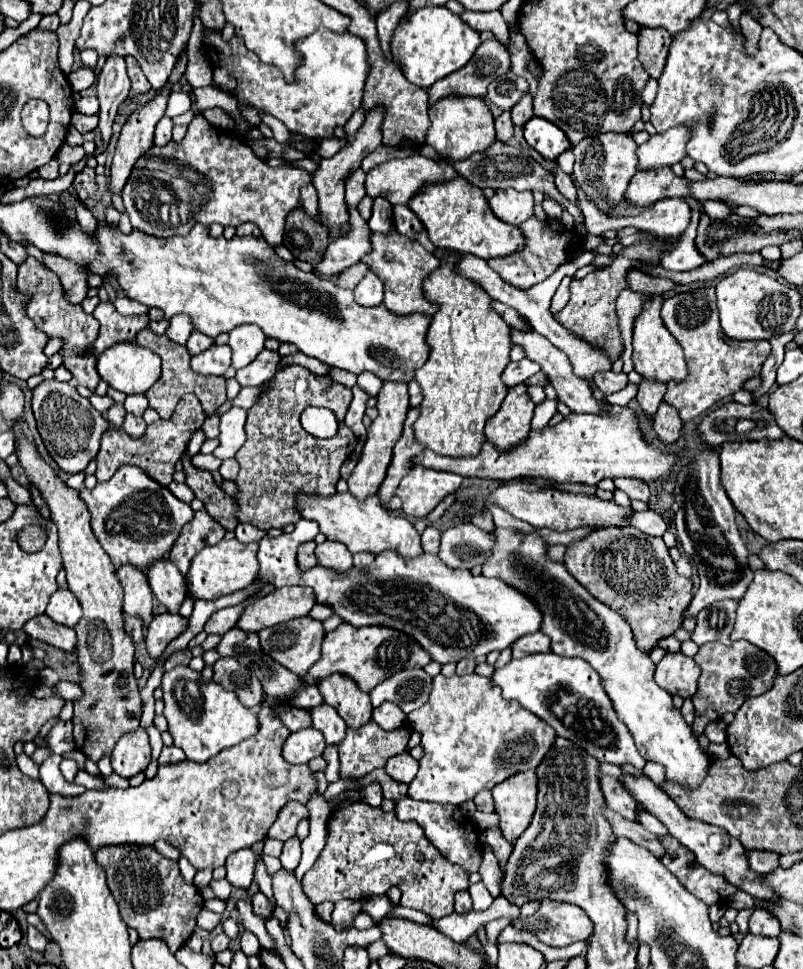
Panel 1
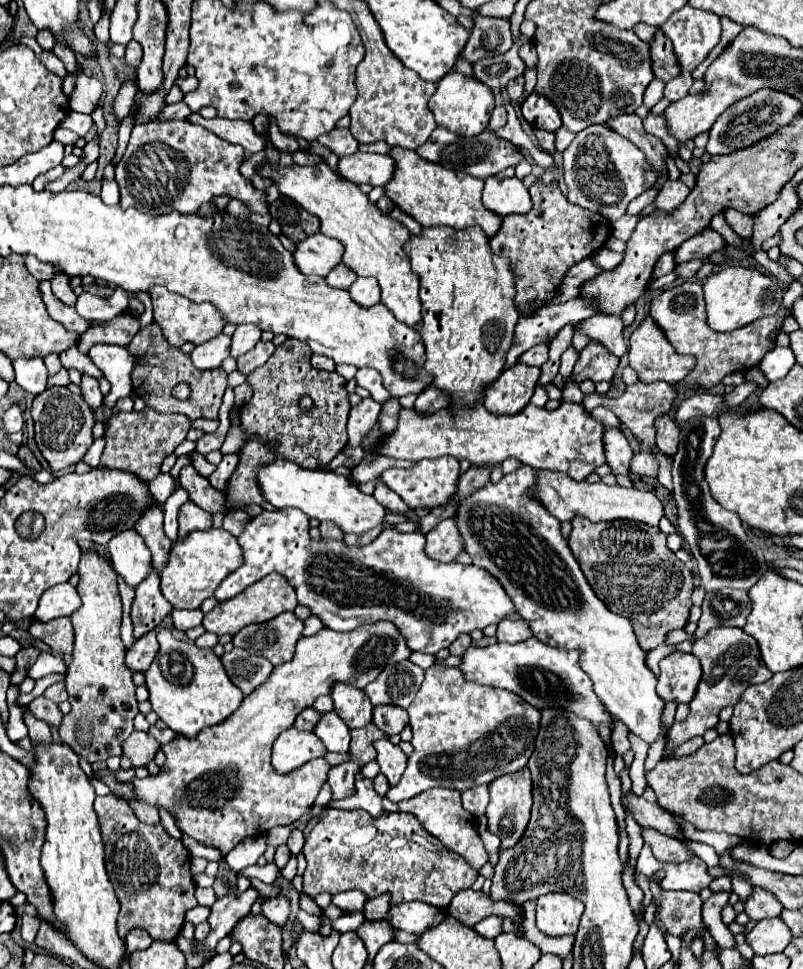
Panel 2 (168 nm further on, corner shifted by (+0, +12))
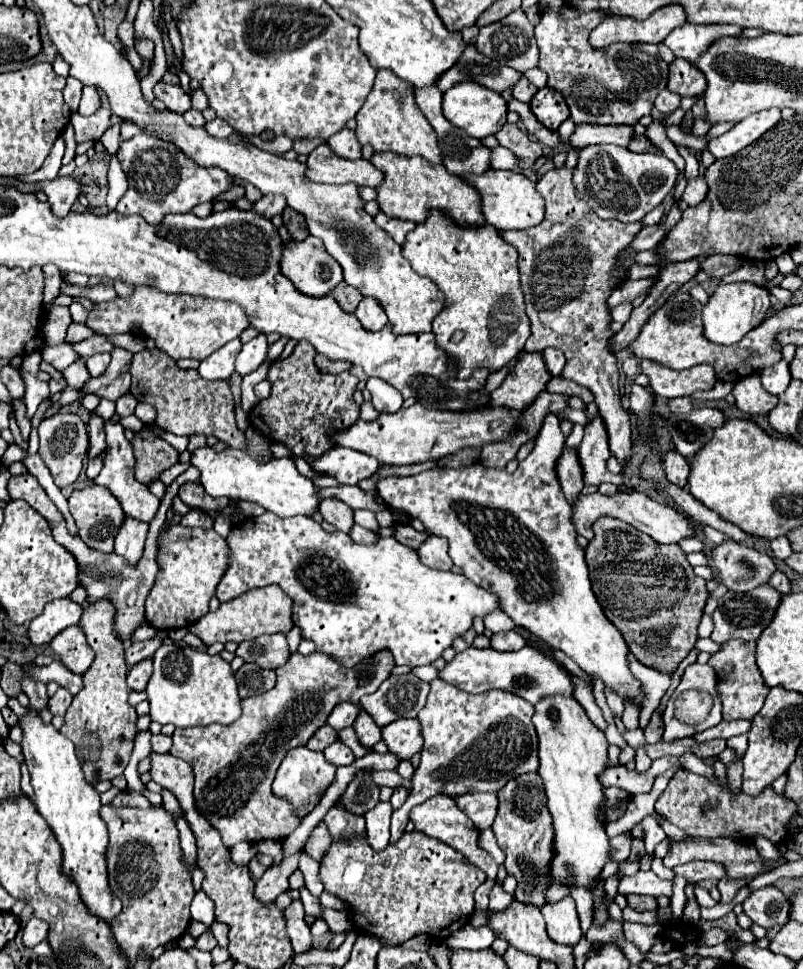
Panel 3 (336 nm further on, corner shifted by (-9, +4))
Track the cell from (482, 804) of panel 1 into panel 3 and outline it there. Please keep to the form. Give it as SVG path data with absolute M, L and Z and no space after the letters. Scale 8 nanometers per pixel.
M466 792L462 796L454 796L458 802L458 808L466 812L466 816L474 822L478 830L486 830L492 826L496 818L498 798L496 794L482 794L482 792Z

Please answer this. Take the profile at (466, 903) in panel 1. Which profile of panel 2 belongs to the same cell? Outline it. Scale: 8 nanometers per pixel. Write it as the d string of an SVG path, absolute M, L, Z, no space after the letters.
M471 888L457 892L457 896L453 896L451 906L449 906L449 914L465 926L475 926L477 922L493 914L501 918L517 920L519 912L515 910L517 906L507 904L507 902L491 902L491 898L487 898L483 892L475 892Z

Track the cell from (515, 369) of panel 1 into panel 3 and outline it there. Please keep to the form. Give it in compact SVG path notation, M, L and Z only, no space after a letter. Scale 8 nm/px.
M546 348L542 354L544 354L544 362L546 362L550 374L552 376L560 376L562 368L566 364L566 358L562 356L562 350L558 350L558 348Z

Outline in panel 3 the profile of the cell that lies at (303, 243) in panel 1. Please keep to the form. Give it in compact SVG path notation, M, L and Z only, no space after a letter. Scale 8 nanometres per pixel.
M286 206L284 212L282 212L282 218L284 218L284 226L288 228L288 232L290 232L290 236L294 240L308 238L308 228L306 228L306 222L304 222L302 214L298 214L296 210L292 210L290 206Z

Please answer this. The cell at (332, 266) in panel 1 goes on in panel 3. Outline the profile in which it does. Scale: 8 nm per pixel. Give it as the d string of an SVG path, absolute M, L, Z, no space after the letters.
M308 236L306 240L290 240L288 244L284 244L282 250L282 260L280 260L280 268L282 274L286 274L286 278L306 296L326 296L336 284L342 282L342 268L338 266L338 262L326 252L322 240Z

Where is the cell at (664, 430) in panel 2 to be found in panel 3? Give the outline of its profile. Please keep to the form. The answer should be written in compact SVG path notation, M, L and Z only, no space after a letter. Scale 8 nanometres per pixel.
M670 450L664 456L664 470L666 470L666 480L670 484L676 484L680 488L686 486L686 478L690 474L690 466L686 462L686 458L674 450Z

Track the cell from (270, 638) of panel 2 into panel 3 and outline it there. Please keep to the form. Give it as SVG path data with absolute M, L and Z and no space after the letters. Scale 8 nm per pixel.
M270 634L270 636L258 636L254 640L238 644L236 656L240 656L244 662L254 662L260 668L274 670L288 660L290 652L284 634Z

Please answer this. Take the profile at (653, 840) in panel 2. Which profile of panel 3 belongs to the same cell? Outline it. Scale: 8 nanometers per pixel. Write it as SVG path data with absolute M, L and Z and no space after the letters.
M706 860L676 866L674 872L676 872L676 876L684 876L692 884L696 884L700 880L722 880L722 878L726 878L726 868L722 868L722 864L714 864L714 862L706 862Z

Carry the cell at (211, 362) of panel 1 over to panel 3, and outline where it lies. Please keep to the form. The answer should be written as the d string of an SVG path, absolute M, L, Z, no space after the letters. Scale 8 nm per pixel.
M230 340L226 346L222 346L220 350L216 350L214 354L210 354L206 360L200 362L200 376L206 380L228 380L234 372L234 360L238 356L242 348L242 342Z

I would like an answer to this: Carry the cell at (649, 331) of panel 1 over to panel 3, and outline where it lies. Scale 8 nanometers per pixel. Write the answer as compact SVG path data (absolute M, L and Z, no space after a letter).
M642 360L642 374L648 376L654 392L664 398L692 396L698 390L712 390L716 372L710 366L694 366L690 370L670 370L650 360Z

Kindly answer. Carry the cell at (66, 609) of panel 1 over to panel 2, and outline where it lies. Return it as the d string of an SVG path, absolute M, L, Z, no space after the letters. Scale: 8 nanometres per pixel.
M63 582L63 584L49 588L41 596L39 608L37 608L33 618L47 622L47 620L53 620L53 618L59 618L59 616L71 616L73 610L77 610L79 606L81 606L81 598L79 598L75 586L71 586L69 582Z

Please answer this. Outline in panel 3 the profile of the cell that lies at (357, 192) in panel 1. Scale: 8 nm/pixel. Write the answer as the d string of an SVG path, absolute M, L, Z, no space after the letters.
M344 128L342 132L334 134L334 136L328 140L328 146L330 146L338 156L344 156L344 158L350 158L350 160L362 158L360 144L358 144L358 138L356 138L354 130Z

